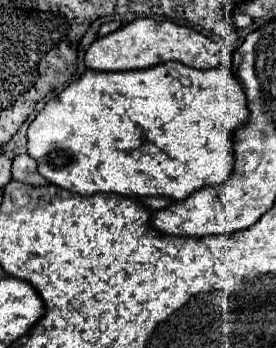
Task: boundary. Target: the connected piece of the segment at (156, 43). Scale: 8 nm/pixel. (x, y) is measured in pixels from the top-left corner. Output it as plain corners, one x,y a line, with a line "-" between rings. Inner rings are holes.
139,18
103,38
97,38
85,54
85,66
101,72
117,72
117,70
137,70
137,68
141,70
141,68
157,66
161,62
177,60
181,64
201,70
201,68
215,68
219,64
217,58
219,50
221,46
217,42
213,42
211,38
203,36
201,32
189,26
179,26
169,20
155,22
151,18

